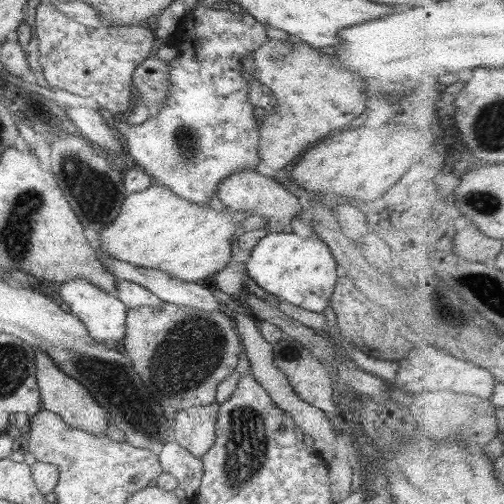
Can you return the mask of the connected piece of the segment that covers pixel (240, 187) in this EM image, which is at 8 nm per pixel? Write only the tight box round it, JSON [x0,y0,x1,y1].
[216,168,303,232]

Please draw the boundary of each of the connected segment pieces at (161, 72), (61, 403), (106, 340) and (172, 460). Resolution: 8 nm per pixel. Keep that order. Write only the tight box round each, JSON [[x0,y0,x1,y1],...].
[[131,57,167,116],[33,351,111,436],[59,278,127,346],[158,439,202,499]]

